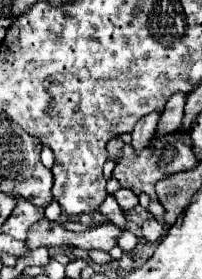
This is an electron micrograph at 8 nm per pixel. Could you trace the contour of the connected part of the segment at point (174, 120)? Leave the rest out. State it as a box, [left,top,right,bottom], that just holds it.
[156,94,186,136]

